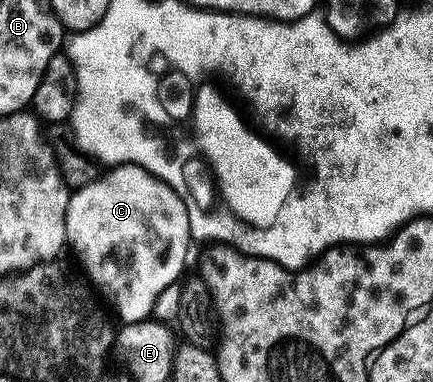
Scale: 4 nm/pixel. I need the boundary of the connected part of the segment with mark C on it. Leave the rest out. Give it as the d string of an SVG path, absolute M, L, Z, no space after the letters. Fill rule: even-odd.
M115 165L95 177L92 183L71 192L66 216L66 244L71 250L74 248L79 263L86 268L89 284L96 287L108 305L110 300L109 308L118 312L119 322L131 325L147 320L160 291L183 276L182 268L192 244L186 204L167 181L153 177L144 167Z

